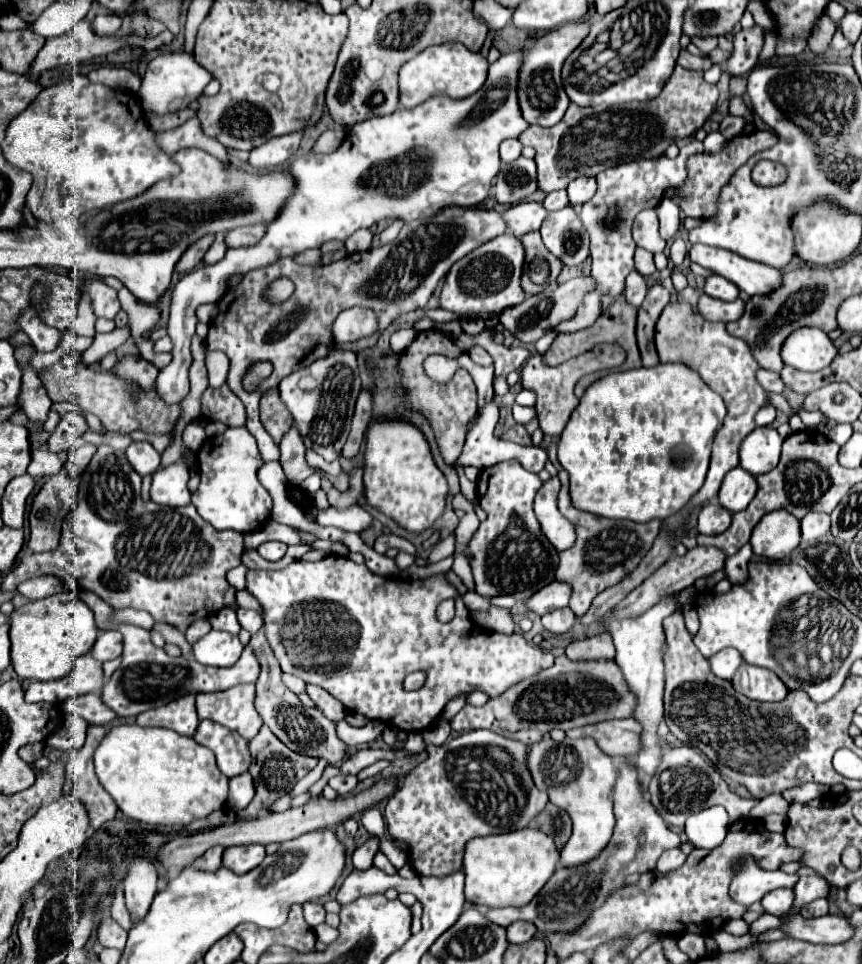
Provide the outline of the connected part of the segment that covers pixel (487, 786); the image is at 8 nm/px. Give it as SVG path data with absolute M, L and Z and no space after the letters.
M471 730L443 746L427 746L427 752L429 758L403 778L401 788L387 802L383 814L389 824L389 836L409 842L409 864L421 876L445 876L461 870L465 844L471 838L521 830L529 826L547 804L547 794L533 784L527 766L529 746L523 742L501 738L491 730Z

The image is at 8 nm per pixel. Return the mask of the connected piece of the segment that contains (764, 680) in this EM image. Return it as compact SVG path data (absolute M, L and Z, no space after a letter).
M741 664L731 684L751 700L759 702L779 702L789 694L789 688L779 680L779 676L767 668Z

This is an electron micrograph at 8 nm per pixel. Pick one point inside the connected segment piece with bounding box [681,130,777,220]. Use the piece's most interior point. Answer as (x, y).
(708, 174)

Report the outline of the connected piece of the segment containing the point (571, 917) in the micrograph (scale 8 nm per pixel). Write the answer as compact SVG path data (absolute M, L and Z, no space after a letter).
M625 762L619 764L619 778L613 790L613 804L617 818L615 832L609 842L609 848L605 848L605 854L601 854L597 862L589 862L589 866L579 866L577 870L559 868L527 906L487 910L487 920L503 928L513 924L515 920L527 920L533 922L539 928L539 932L573 930L573 926L581 926L581 922L585 922L585 918L597 906L601 906L601 902L605 902L605 894L609 894L609 890L617 890L617 886L623 886L623 878L627 874L655 870L655 864L665 850L681 846L679 834L669 830L665 820L657 814L657 810L653 810L651 802L645 800L645 796L637 790L637 774L633 774L633 770L625 766Z

